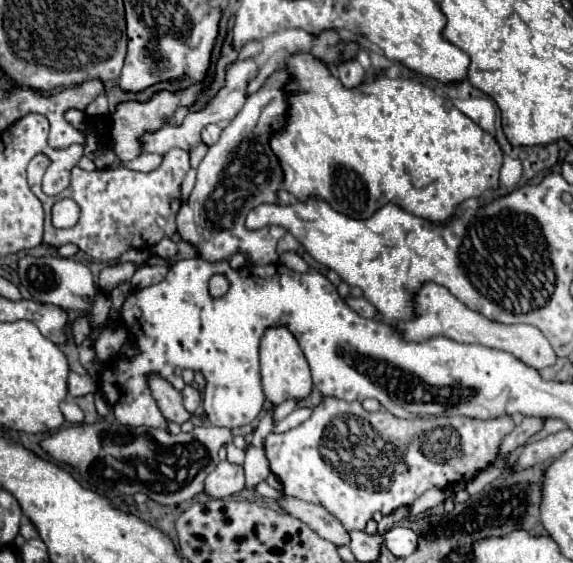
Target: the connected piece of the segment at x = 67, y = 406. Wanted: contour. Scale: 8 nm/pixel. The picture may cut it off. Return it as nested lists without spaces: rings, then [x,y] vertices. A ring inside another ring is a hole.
[[[72,399],[62,401],[60,409],[62,409],[62,413],[64,413],[66,421],[70,421],[70,423],[74,423],[74,425],[84,423],[84,413],[82,413],[82,409],[80,409],[80,407],[78,407],[78,405],[76,405]]]

